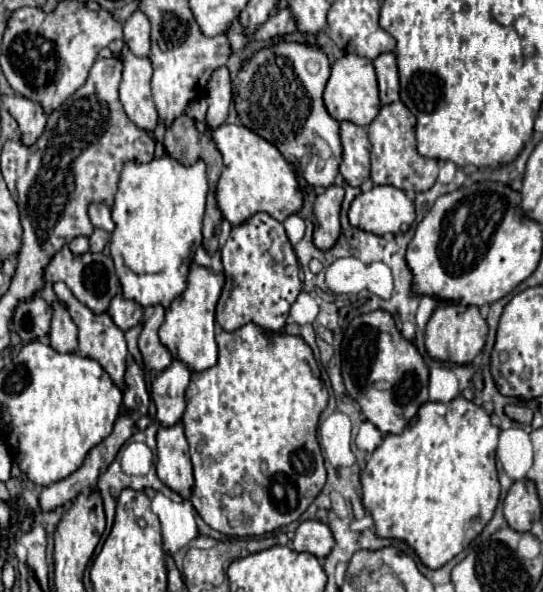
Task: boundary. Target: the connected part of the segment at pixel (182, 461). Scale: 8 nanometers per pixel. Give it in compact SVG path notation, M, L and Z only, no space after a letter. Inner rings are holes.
M178 421L172 427L160 427L156 445L156 473L164 479L164 483L168 483L168 487L178 491L182 497L188 497L192 489L192 463L182 423Z

